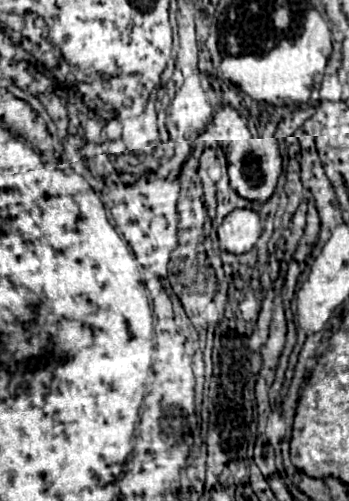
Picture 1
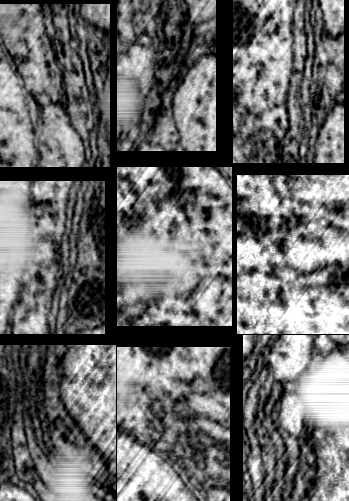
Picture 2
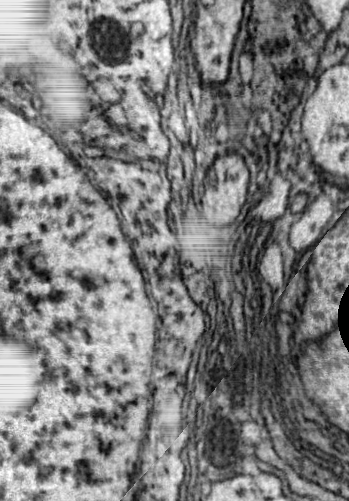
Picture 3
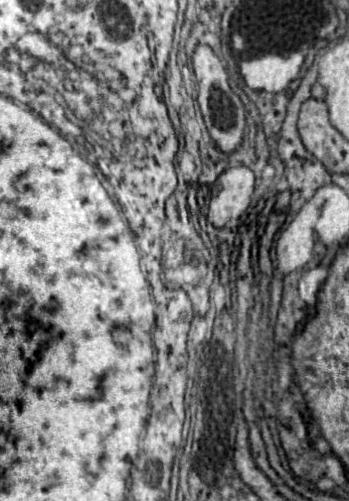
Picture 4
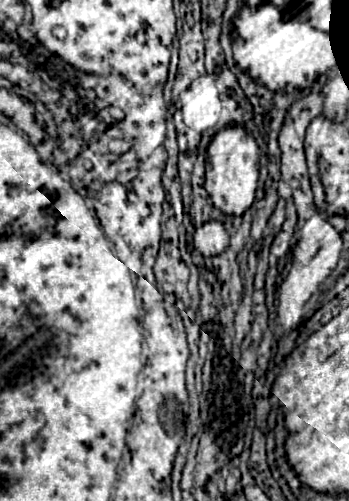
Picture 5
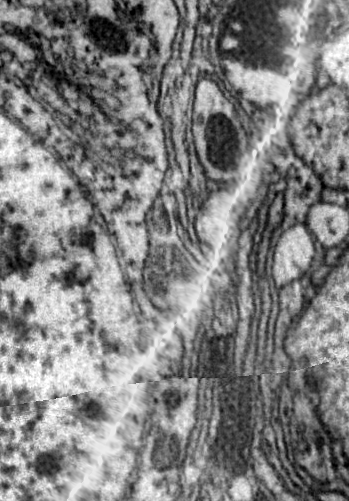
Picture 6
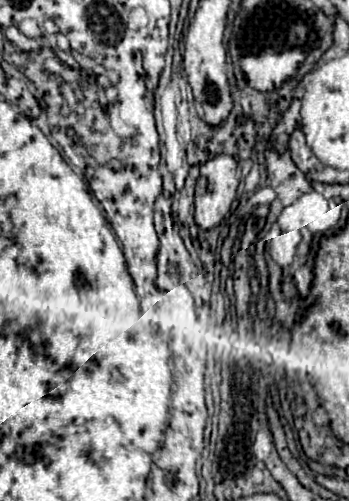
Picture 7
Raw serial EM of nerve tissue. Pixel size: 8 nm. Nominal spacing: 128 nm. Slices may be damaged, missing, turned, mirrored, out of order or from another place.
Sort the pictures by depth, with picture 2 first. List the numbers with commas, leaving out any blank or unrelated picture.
2, 3, 7, 4, 6, 1, 5

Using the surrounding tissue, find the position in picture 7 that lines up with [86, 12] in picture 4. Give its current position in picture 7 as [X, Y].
[73, 13]

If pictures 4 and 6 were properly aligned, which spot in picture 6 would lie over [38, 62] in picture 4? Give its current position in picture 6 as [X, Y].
[26, 64]

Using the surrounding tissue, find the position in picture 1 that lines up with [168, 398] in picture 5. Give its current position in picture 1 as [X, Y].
[171, 389]

